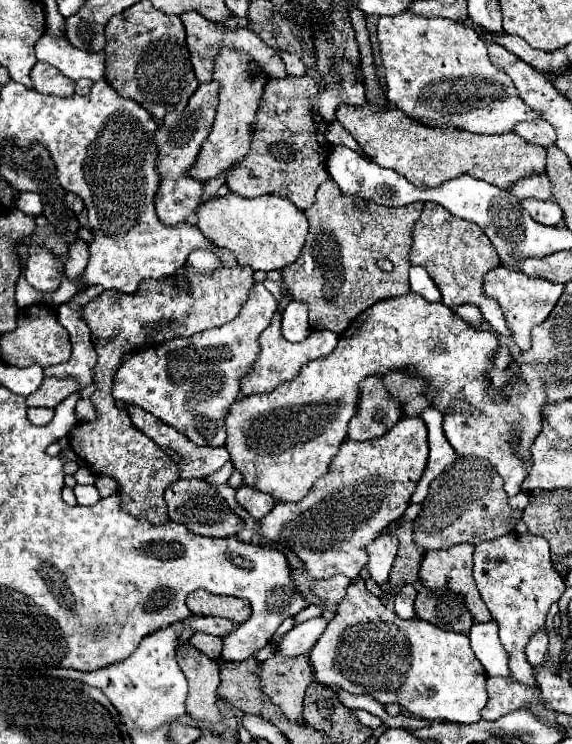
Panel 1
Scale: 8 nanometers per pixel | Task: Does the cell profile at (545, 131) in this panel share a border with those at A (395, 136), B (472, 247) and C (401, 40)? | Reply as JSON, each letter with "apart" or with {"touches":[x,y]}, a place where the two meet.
{"A":{"touches":[528,140]},"B":"apart","C":{"touches":[527,121]}}

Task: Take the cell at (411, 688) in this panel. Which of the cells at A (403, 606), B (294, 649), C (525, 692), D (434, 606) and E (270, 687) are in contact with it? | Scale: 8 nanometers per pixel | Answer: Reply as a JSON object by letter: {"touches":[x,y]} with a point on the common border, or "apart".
{"A":{"touches":[400,616]},"B":{"touches":[319,637]},"C":{"touches":[487,697]},"D":{"touches":[439,627]},"E":{"touches":[311,666]}}

